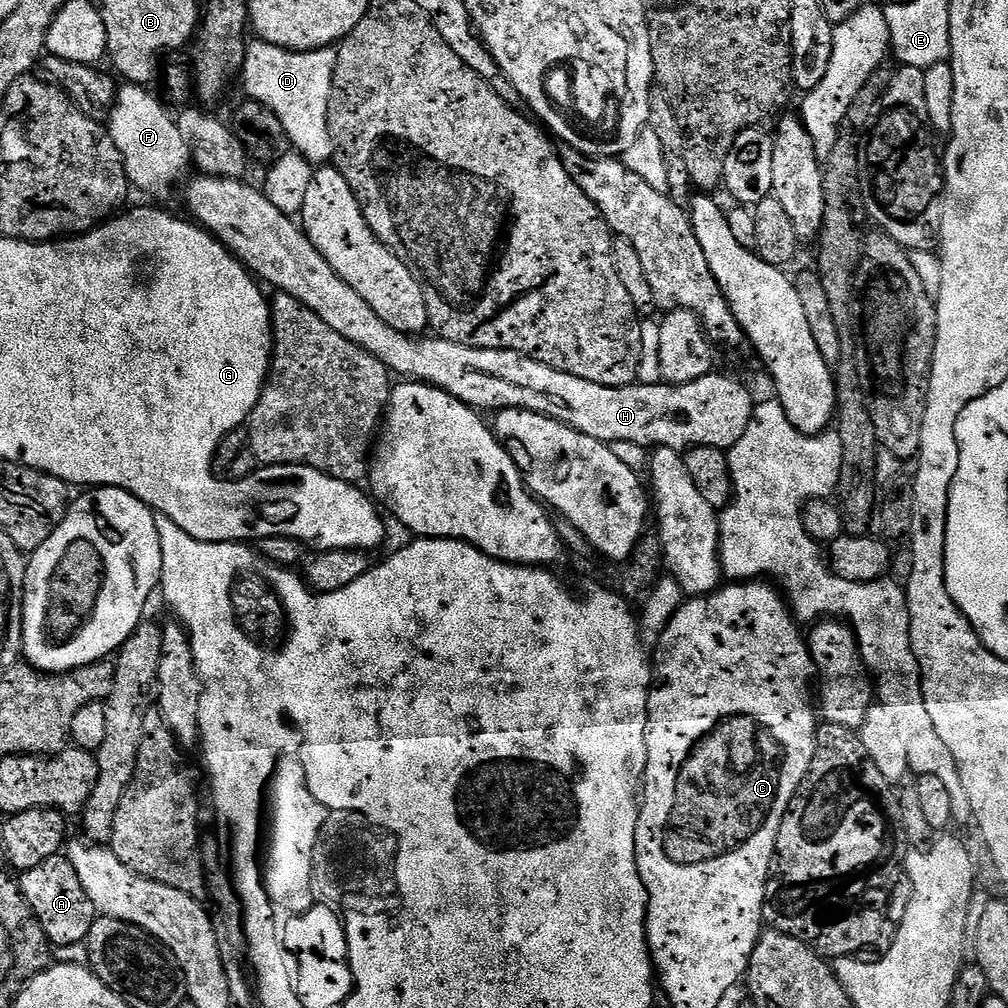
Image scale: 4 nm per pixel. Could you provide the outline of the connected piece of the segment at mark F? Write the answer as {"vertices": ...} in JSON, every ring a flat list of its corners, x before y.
{"vertices":[[125,83,117,91,115,107,107,117,106,127,114,146,118,146,118,154,124,159,129,185,148,196,168,196,172,187,189,175,192,155,186,146,186,138,182,138,182,130,178,130,176,116,167,112,169,109,157,93,156,97,148,91,152,90]]}

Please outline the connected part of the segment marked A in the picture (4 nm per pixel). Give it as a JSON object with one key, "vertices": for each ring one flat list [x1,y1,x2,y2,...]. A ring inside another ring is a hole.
{"vertices":[[61,854,42,862,42,866,34,866,34,870,19,877,18,883,20,893,32,907,37,922,53,945,83,944,87,941,90,926,98,913,94,902,86,898,86,890,82,890,82,882,78,882,78,874,67,855]]}

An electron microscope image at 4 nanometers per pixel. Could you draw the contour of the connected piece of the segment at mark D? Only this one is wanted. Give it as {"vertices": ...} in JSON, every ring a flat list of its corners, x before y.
{"vertices":[[259,38,253,41,248,44,242,69,244,88,248,91,245,92,247,99,262,102,262,106,278,114,278,122,282,122,282,130,286,130,289,145,313,166,327,165,332,160,328,107,336,65,336,48,290,52]]}

